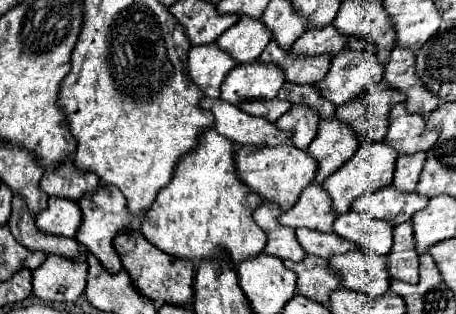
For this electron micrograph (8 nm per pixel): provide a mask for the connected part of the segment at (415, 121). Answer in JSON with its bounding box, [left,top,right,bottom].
[383,103,437,155]

